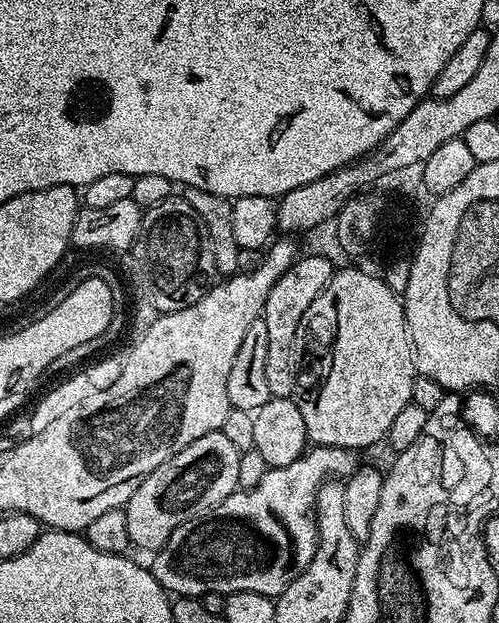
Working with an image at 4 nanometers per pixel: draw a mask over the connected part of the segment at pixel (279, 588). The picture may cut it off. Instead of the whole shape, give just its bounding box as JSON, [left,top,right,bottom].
[151,445,358,599]

